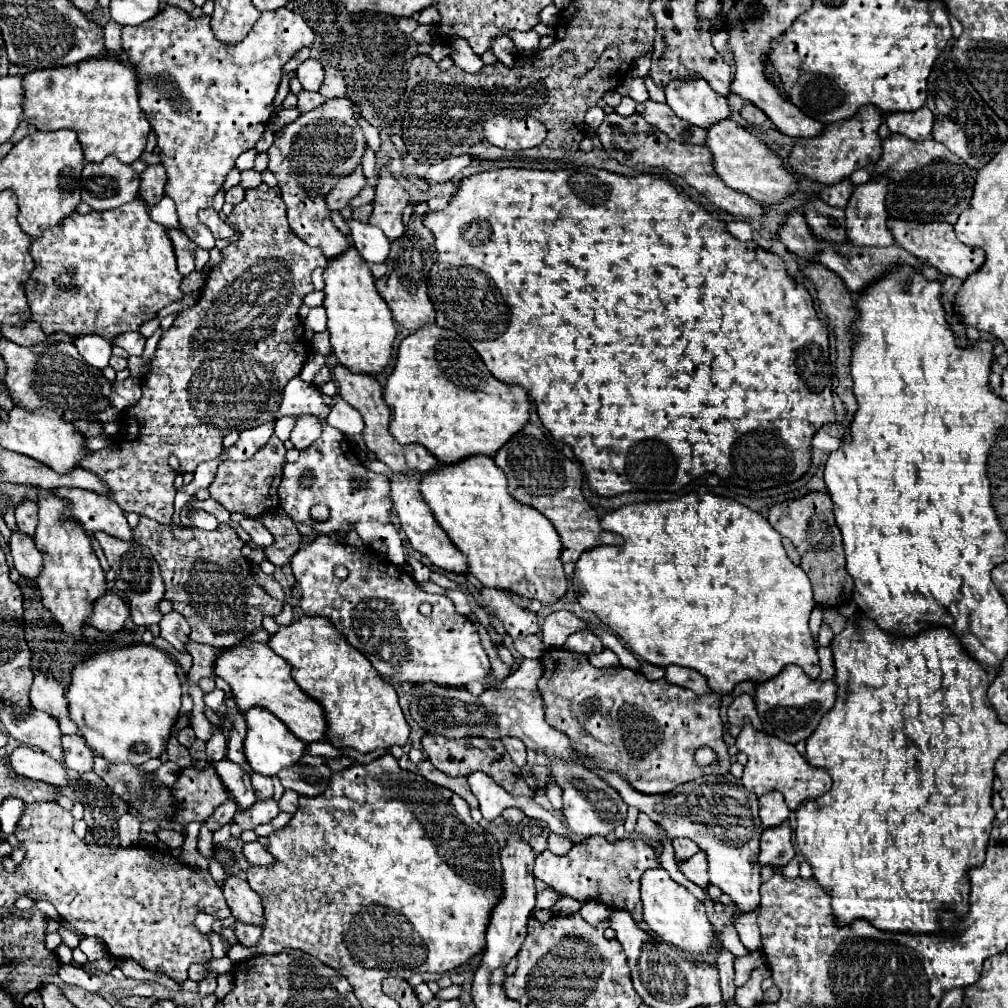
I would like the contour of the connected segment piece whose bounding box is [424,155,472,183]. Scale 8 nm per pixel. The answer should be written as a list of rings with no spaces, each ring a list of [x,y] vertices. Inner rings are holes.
[[[460,155],[460,157],[452,157],[452,159],[444,159],[436,165],[430,165],[428,173],[424,175],[424,179],[428,183],[446,183],[450,181],[458,171],[462,171],[464,167],[472,165],[472,157],[470,155]]]

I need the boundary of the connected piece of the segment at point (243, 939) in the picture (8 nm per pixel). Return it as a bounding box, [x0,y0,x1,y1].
[234,923,262,947]

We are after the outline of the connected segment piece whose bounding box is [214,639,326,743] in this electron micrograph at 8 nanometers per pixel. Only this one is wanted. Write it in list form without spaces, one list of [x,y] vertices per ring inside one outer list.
[[[244,639],[234,647],[220,651],[214,659],[214,675],[232,687],[232,695],[242,713],[252,707],[268,709],[304,743],[324,741],[326,719],[322,707],[298,687],[298,683],[290,677],[290,665],[280,655],[276,655],[268,643]]]

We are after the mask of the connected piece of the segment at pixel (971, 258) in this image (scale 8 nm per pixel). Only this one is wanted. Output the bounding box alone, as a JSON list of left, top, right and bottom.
[888,219,984,281]

